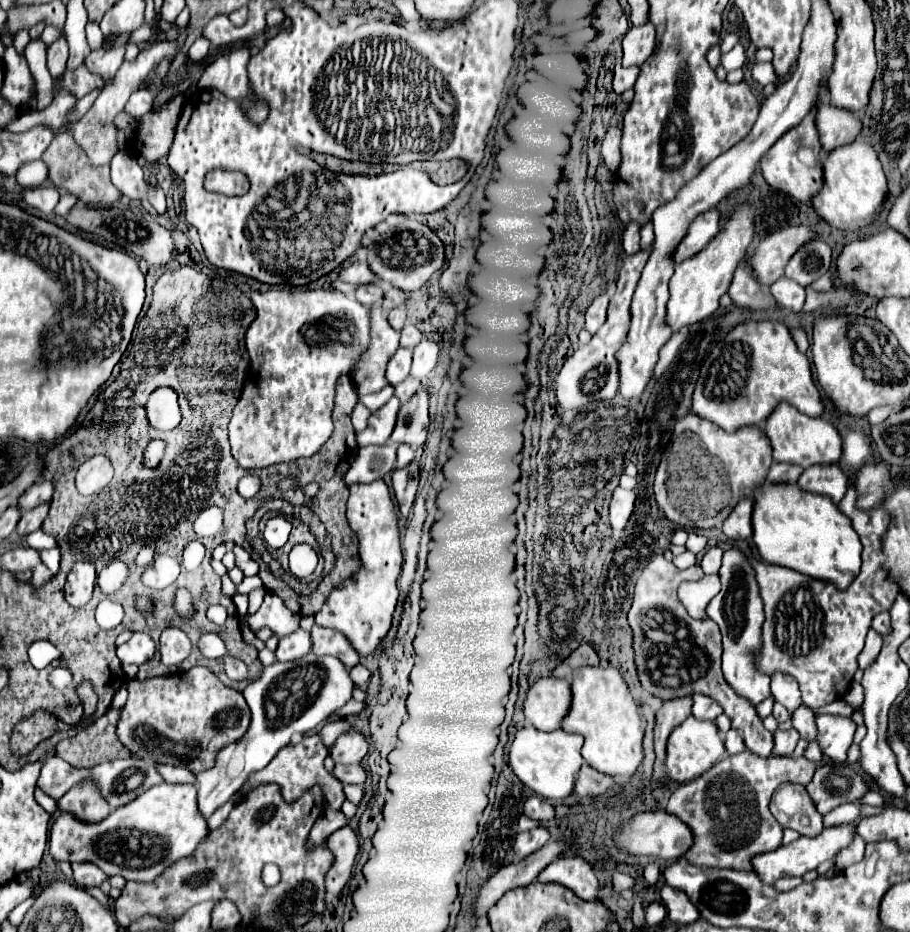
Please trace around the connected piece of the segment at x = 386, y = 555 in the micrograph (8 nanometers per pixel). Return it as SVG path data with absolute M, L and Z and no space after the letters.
M373 481L369 485L353 485L349 491L351 495L347 501L347 519L359 537L359 555L363 567L351 579L339 583L333 589L321 611L315 615L315 623L341 631L353 649L365 657L377 651L379 643L391 629L393 611L399 597L395 581L402 572L403 555L397 515L387 485L383 481Z

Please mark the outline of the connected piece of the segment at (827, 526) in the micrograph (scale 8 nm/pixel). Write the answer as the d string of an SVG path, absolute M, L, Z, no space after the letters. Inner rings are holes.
M767 485L765 489L755 489L753 541L767 563L835 583L839 591L845 591L861 569L861 541L851 519L831 499L825 499L825 495L801 491L797 485Z

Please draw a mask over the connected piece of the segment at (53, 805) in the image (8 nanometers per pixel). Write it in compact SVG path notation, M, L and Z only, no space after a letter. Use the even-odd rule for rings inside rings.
M39 787L35 789L35 801L37 801L47 813L55 813L55 809L57 809L57 801L55 801L53 797L49 797L47 793L43 793Z

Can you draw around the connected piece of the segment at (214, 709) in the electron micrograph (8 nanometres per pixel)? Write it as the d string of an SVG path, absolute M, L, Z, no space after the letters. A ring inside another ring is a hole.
M191 667L177 675L145 681L129 681L129 699L117 723L117 735L125 747L153 763L169 763L201 773L213 767L217 753L245 735L249 707L243 695L223 685L207 667Z

